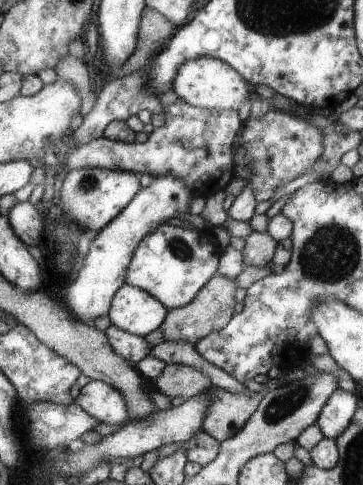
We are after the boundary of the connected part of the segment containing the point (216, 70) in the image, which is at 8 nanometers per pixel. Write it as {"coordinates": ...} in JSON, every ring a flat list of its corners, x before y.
{"coordinates":[[197,57,187,61,180,67,173,86,181,99,204,109,237,111,243,102,251,101,255,96,251,84,234,66,213,57]]}

